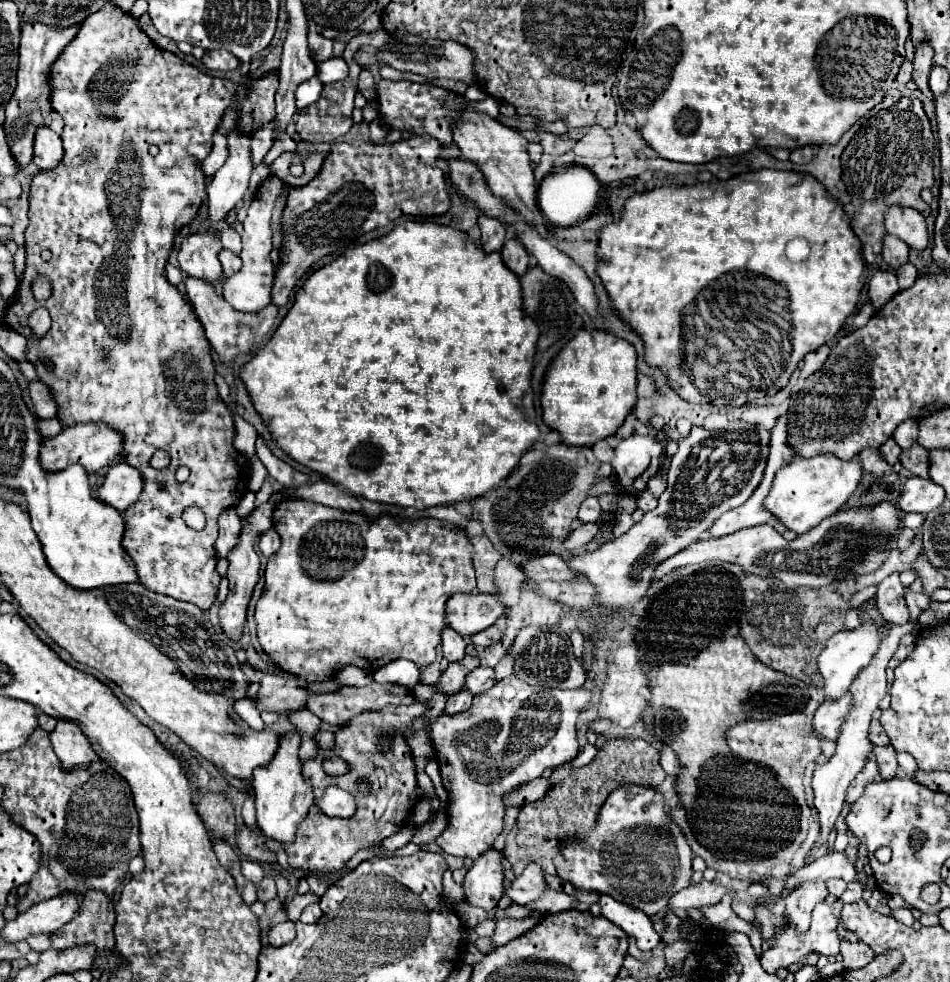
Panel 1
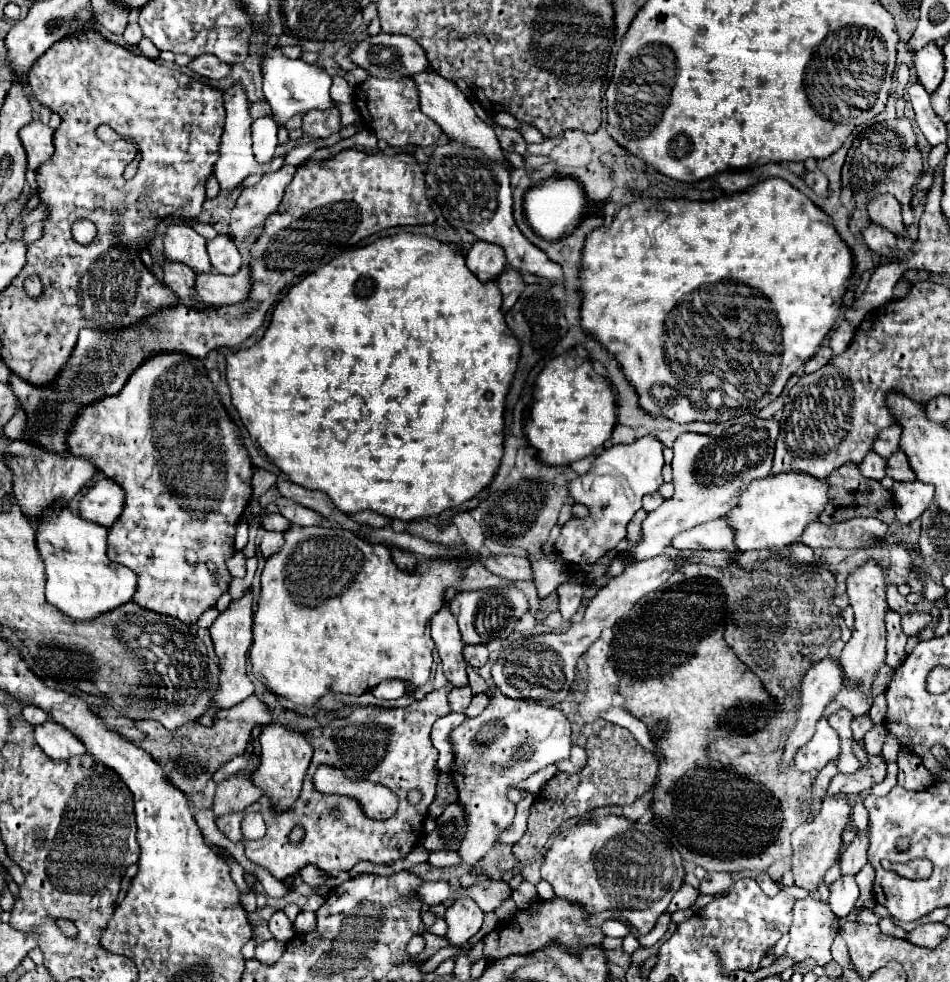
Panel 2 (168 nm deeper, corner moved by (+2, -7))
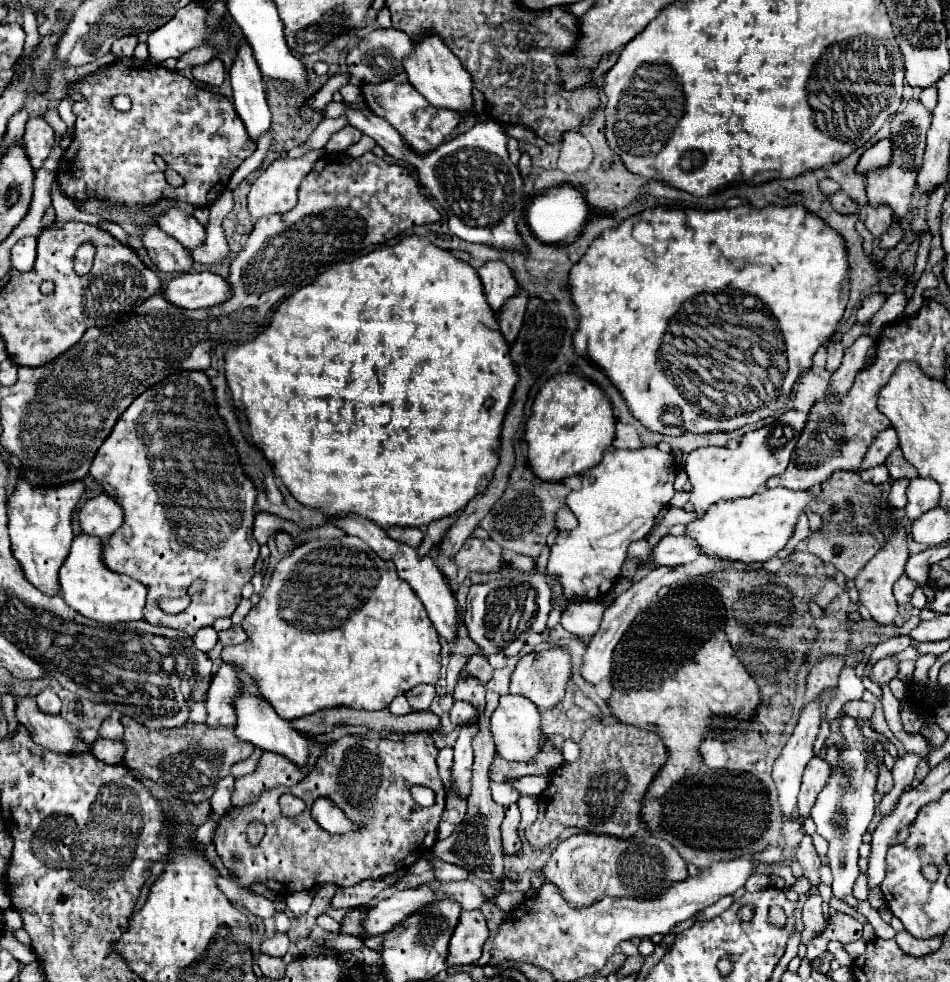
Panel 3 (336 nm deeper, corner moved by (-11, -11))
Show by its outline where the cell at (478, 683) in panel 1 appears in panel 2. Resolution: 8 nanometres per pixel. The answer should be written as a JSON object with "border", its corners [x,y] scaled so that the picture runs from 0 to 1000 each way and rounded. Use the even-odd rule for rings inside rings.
{"border":[[[494,700],[473,704],[473,722],[477,726],[487,726],[494,716],[496,716],[496,702]]]}

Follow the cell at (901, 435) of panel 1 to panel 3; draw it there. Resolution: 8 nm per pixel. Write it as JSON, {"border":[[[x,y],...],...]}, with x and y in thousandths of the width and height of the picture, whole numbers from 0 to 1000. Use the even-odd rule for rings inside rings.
{"border":[[[937,435],[933,439],[928,439],[916,453],[912,465],[909,465],[909,471],[907,471],[907,478],[916,478],[916,476],[922,476],[922,474],[931,474],[931,467],[945,455],[945,443],[943,439]]]}

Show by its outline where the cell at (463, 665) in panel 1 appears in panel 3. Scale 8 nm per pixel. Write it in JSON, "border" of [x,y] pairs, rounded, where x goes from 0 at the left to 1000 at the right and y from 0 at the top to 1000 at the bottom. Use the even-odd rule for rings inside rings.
{"border":[[[387,744],[385,748],[364,748],[356,755],[341,755],[339,767],[331,779],[331,783],[316,793],[316,797],[307,801],[291,801],[276,808],[276,812],[261,822],[244,822],[232,836],[225,848],[225,860],[234,875],[234,879],[246,887],[253,895],[253,903],[263,903],[265,899],[278,899],[284,907],[305,911],[312,907],[322,907],[335,903],[339,899],[352,899],[356,903],[371,903],[381,895],[398,895],[421,885],[429,885],[440,875],[448,873],[461,854],[461,838],[467,826],[469,805],[463,797],[463,787],[459,783],[461,761],[455,755],[451,744],[440,744],[434,748],[417,748],[404,744]],[[434,799],[446,799],[457,803],[459,818],[453,824],[444,824],[436,818],[432,810]],[[297,808],[307,808],[322,818],[322,824],[314,832],[299,832],[293,824],[293,812]],[[347,812],[358,824],[362,824],[364,832],[383,840],[379,846],[368,846],[360,850],[349,850],[339,846],[339,842],[331,836],[326,824],[331,814]],[[274,836],[280,842],[280,848],[272,860],[261,858],[261,840]]]}

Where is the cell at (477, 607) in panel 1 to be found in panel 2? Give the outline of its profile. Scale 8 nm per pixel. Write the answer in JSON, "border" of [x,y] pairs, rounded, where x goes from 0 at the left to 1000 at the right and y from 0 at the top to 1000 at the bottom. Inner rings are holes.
{"border":[[[544,598],[504,600],[504,602],[483,602],[473,612],[473,618],[483,634],[487,655],[513,657],[517,653],[517,641],[519,641],[519,651],[534,651],[540,645],[542,630],[546,630],[551,624],[557,622],[557,610],[553,606],[553,612],[551,612],[551,602]]]}

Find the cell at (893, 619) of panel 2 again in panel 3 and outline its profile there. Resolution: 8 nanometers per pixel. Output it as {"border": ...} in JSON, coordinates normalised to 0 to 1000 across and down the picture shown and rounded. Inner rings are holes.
{"border":[[[941,667],[931,669],[918,677],[916,691],[922,696],[935,696],[937,691],[941,691],[945,687],[945,677],[947,677],[947,673],[943,673]]]}

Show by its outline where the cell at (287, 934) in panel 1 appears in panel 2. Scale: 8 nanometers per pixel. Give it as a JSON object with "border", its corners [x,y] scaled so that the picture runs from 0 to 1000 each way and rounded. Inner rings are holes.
{"border":[[[283,956],[283,958],[277,958],[275,962],[271,962],[268,977],[277,983],[289,983],[296,977],[298,968],[300,968],[300,960],[294,960],[292,956]]]}

